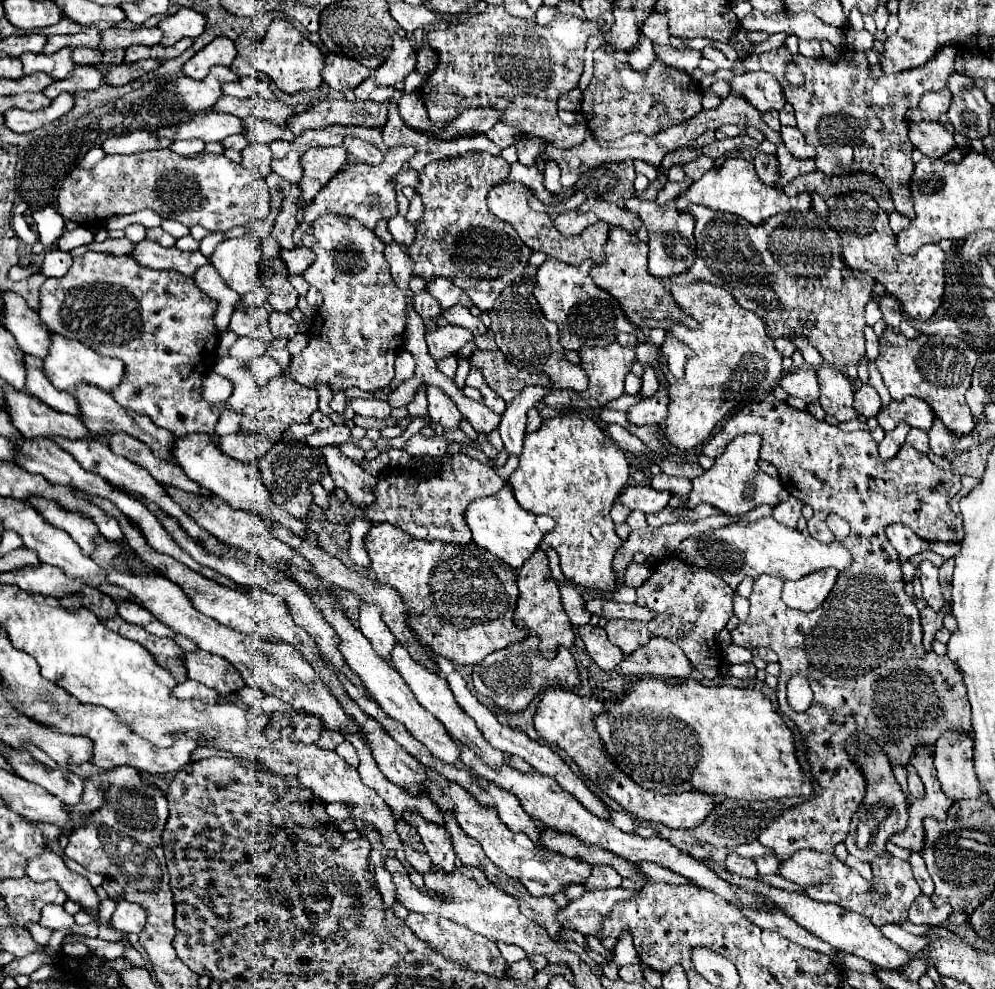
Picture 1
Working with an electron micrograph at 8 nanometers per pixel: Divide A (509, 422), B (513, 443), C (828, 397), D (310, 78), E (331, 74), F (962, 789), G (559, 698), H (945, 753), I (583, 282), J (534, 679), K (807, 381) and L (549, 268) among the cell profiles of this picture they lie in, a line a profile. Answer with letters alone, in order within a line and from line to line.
A B
C
D
E
F H
G
I L
J
K

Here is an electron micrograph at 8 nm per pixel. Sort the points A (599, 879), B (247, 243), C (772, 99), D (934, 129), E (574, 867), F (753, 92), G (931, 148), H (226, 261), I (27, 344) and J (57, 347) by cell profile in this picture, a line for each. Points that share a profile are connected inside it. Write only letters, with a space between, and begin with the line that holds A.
A
B H
C F
D G
E
I
J

